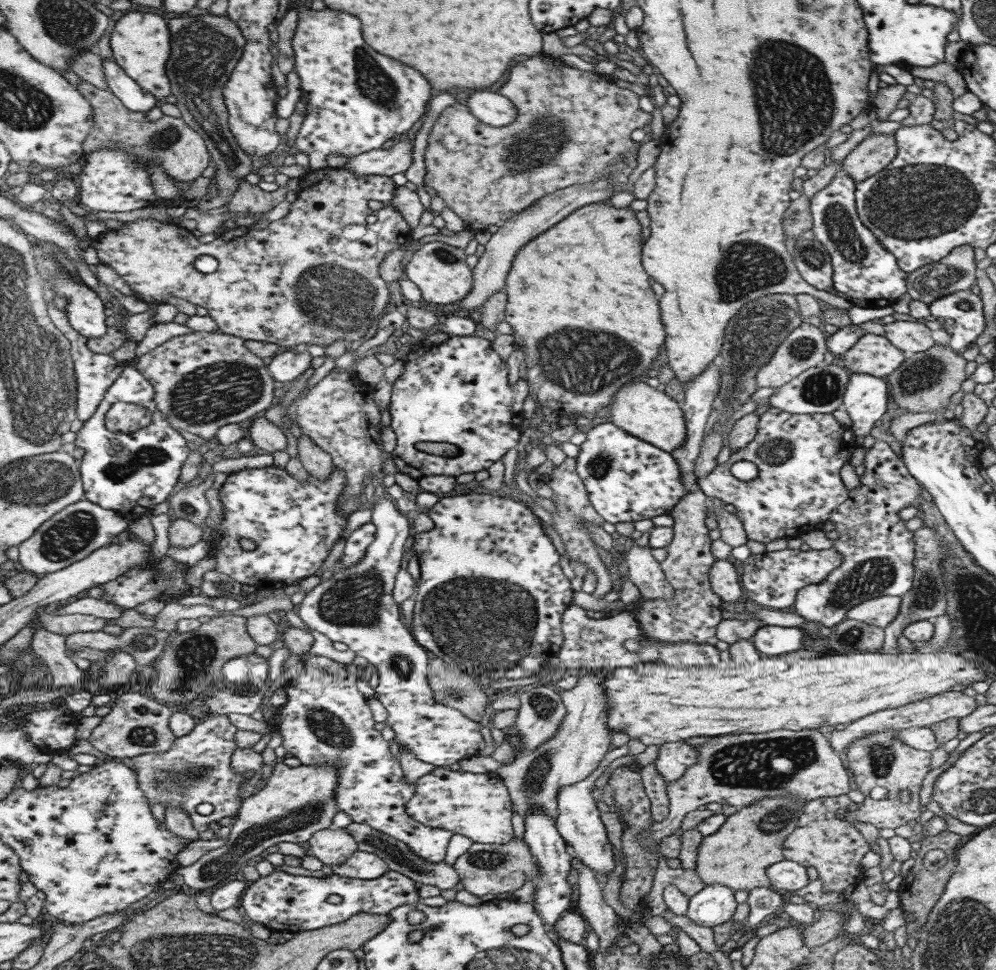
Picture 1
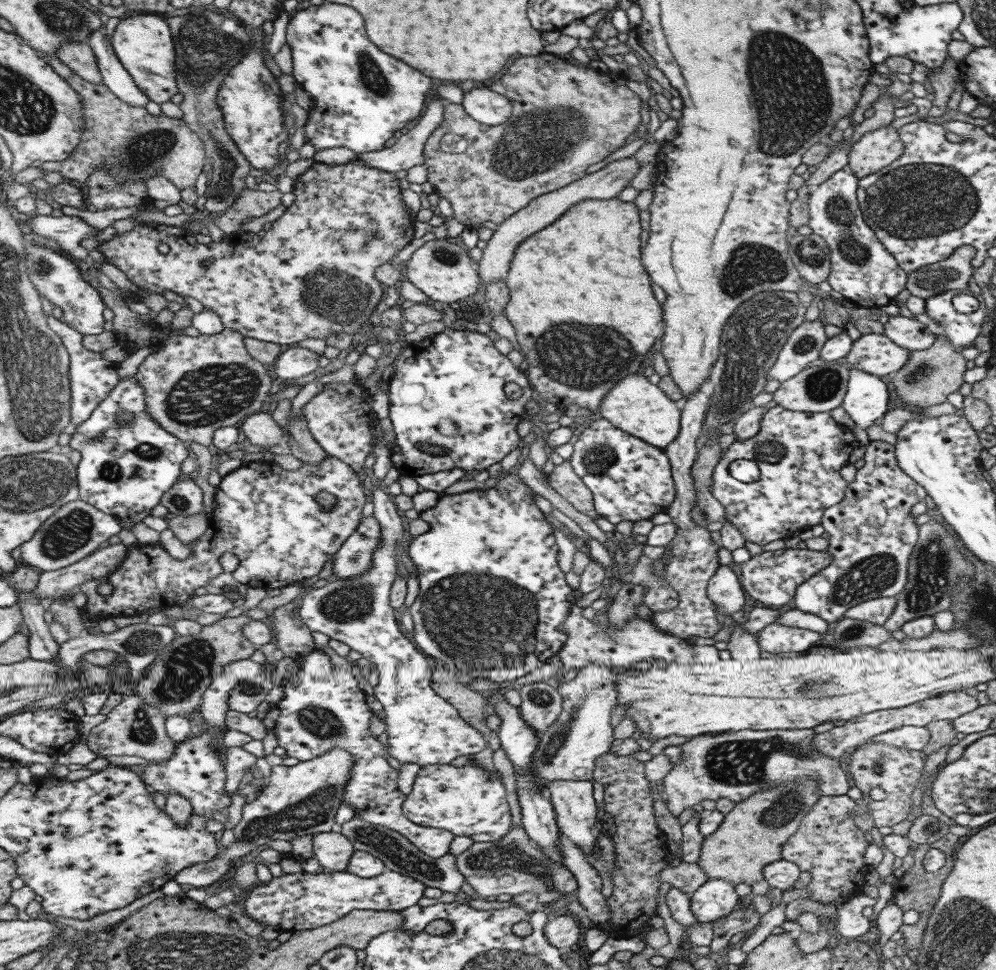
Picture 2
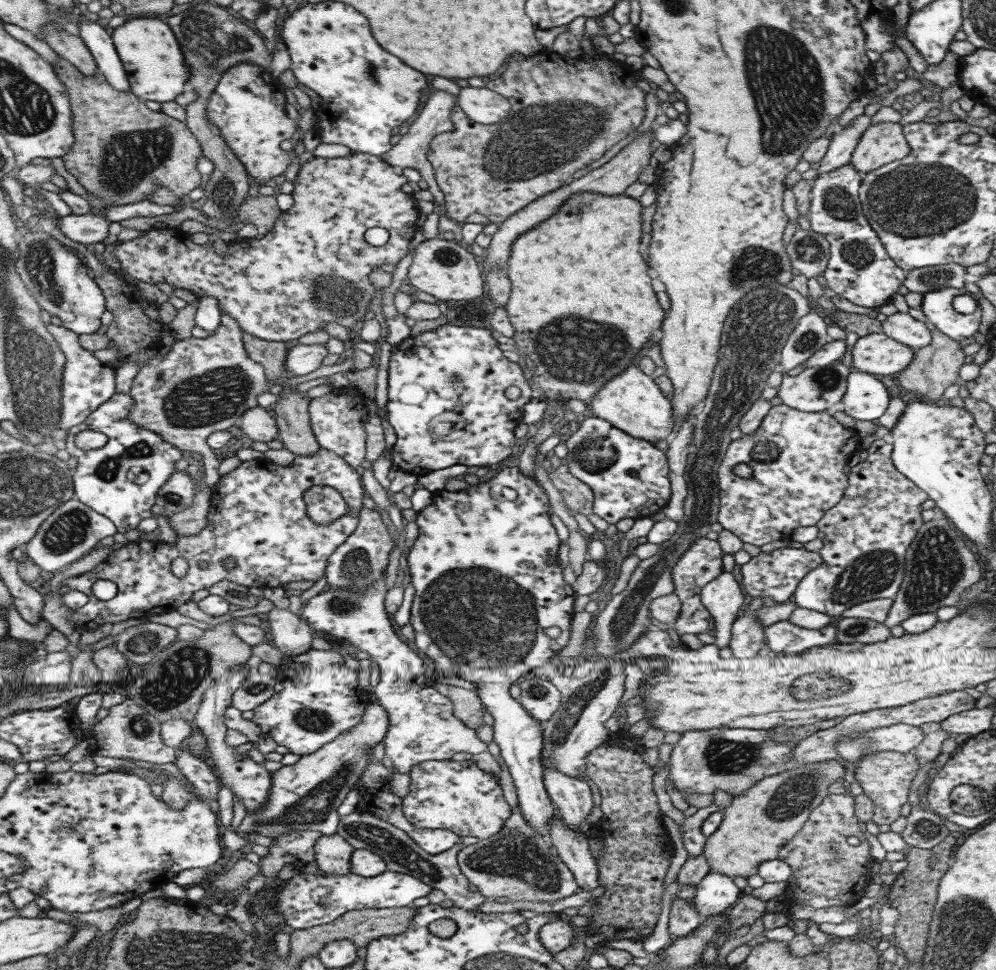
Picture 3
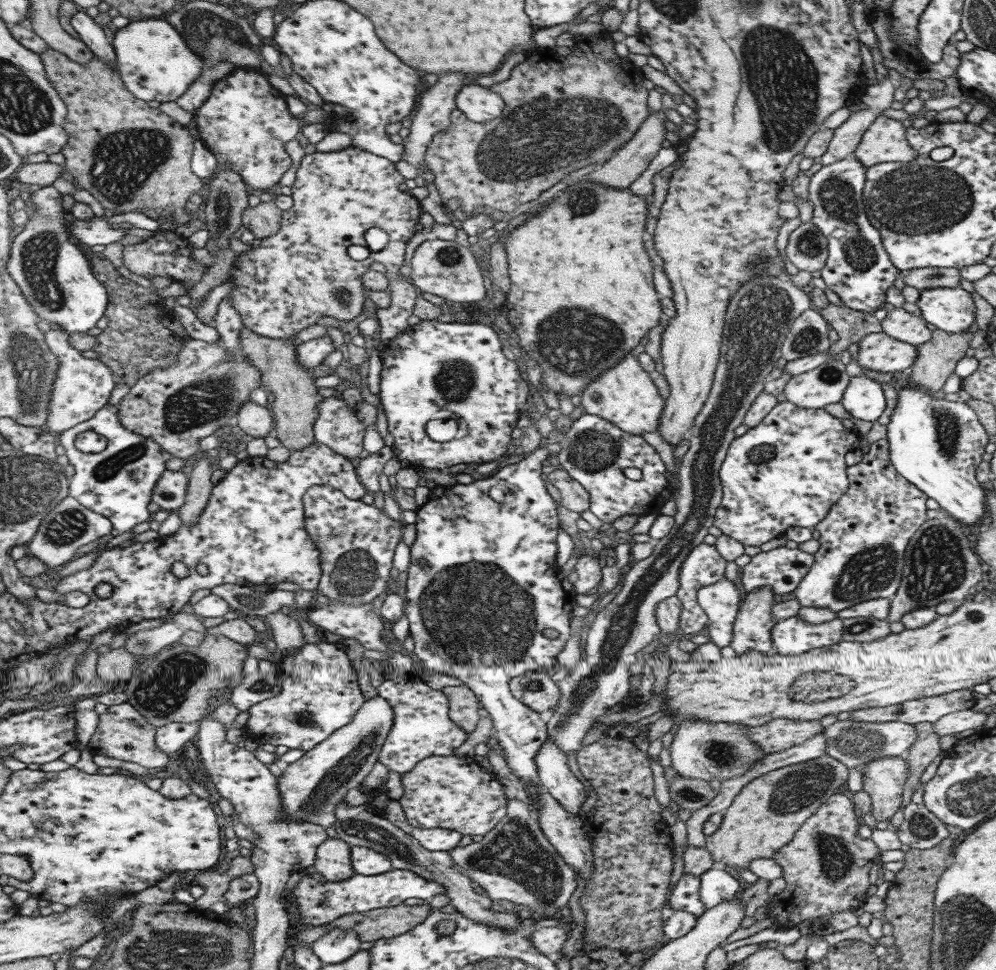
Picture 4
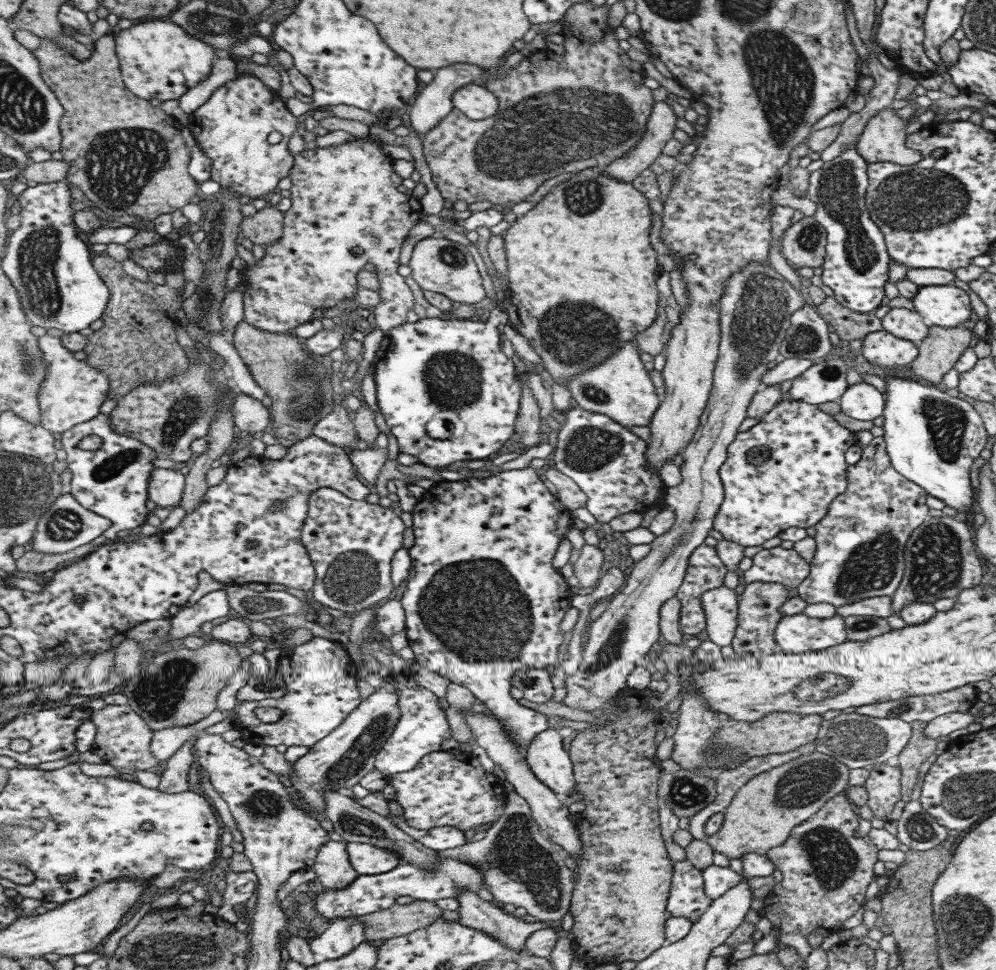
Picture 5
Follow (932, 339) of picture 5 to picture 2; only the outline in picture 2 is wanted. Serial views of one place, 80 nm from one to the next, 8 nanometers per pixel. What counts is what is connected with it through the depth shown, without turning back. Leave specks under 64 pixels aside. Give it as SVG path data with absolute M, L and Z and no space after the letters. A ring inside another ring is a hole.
M934 334L934 341L925 350L916 350L910 353L907 362L893 374L891 384L903 402L923 410L933 404L941 404L948 394L957 391L964 382L962 374L965 368L965 359L948 338Z

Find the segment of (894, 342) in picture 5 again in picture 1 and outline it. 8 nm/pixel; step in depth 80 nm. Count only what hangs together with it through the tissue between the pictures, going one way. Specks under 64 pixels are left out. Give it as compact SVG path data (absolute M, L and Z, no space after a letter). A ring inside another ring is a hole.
M865 333L841 359L852 373L886 377L904 361L906 354L884 336Z

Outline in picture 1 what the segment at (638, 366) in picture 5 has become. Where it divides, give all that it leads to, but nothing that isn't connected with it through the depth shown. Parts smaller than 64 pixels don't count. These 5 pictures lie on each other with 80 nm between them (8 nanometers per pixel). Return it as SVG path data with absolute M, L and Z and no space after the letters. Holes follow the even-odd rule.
M644 382L625 383L616 390L612 402L603 412L609 420L623 432L644 440L647 444L670 453L674 448L684 443L685 425L680 404L669 398L663 391L657 391Z

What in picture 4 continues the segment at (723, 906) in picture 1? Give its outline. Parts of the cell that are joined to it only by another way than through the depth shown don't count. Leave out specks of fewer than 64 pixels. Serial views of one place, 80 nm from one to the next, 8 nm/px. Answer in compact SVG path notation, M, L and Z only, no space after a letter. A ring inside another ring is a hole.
M712 866L698 877L700 878L698 897L706 909L714 907L721 901L729 900L740 892L743 886L740 881L718 866Z

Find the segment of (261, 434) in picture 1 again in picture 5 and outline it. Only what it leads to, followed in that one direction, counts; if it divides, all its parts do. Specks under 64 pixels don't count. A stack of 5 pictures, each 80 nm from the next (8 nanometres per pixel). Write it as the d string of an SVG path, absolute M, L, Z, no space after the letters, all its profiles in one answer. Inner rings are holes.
M239 391L230 404L233 425L237 430L248 433L267 431L270 424L268 409L261 401Z

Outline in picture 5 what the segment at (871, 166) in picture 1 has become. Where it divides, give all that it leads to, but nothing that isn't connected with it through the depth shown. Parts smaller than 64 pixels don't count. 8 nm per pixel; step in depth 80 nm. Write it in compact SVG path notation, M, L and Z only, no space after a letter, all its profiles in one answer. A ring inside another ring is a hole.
M890 107L879 109L865 123L855 146L867 164L892 162L905 166L921 160L920 152L904 145L908 120L894 113Z

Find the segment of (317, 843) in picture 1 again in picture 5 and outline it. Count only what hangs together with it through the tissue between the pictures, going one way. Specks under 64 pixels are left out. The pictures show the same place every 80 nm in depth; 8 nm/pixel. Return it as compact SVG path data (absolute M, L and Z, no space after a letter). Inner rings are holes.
M326 841L317 851L311 866L318 888L337 890L345 888L358 875L353 870L343 841Z

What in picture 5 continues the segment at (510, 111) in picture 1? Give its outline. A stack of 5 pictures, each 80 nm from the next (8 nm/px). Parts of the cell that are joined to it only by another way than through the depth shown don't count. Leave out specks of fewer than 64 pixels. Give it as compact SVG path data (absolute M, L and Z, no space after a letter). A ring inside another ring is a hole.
M482 81L458 88L450 99L452 106L471 120L487 118L497 110L495 95L482 85Z

